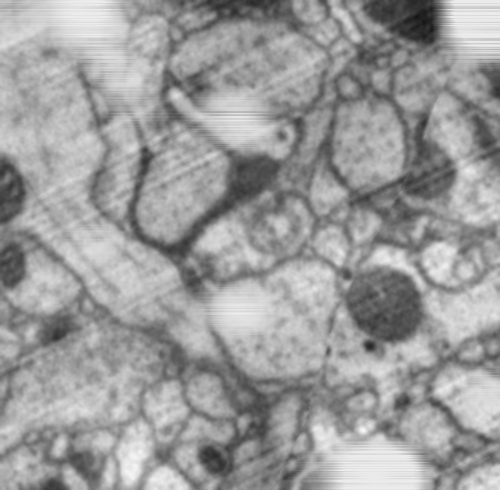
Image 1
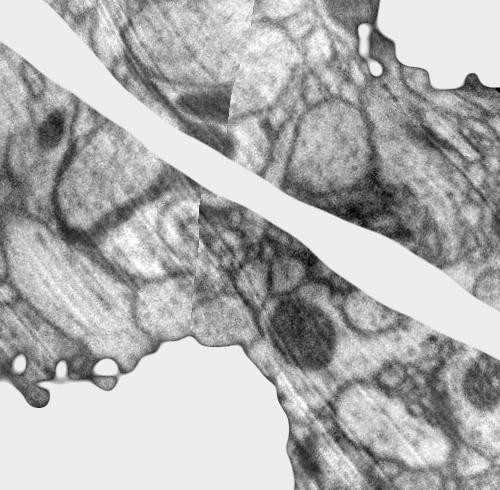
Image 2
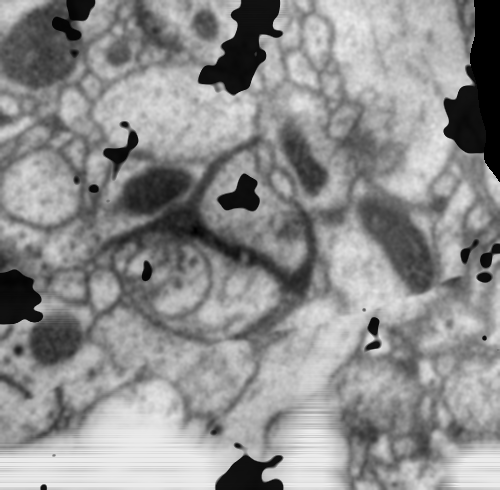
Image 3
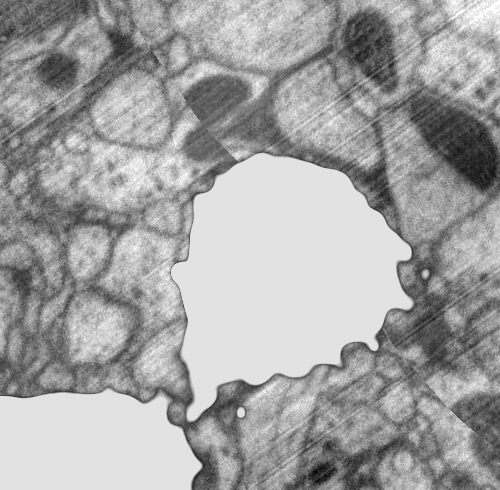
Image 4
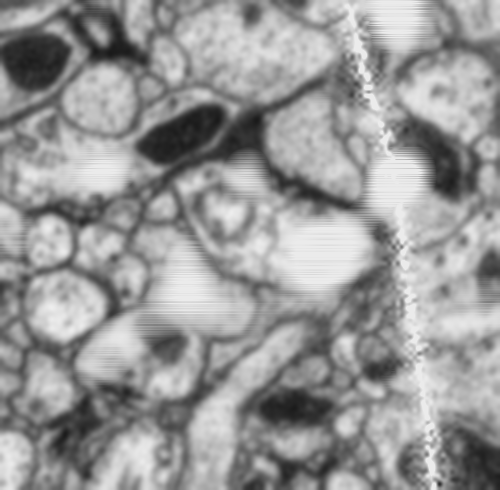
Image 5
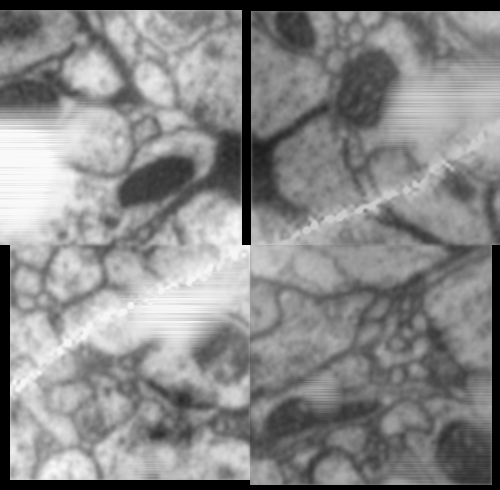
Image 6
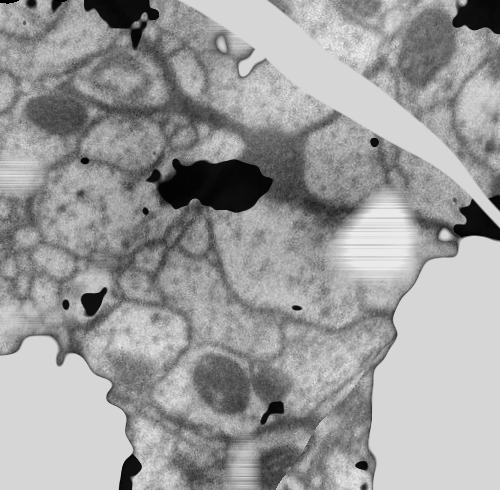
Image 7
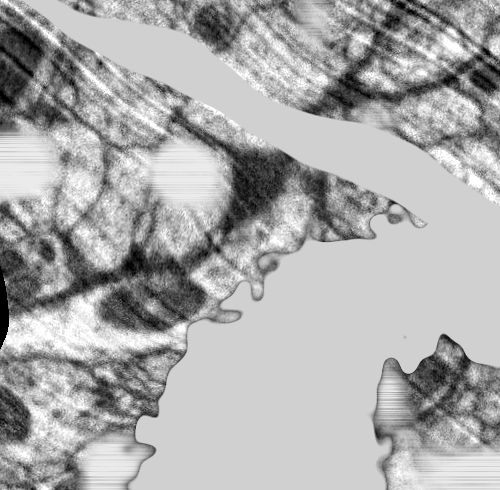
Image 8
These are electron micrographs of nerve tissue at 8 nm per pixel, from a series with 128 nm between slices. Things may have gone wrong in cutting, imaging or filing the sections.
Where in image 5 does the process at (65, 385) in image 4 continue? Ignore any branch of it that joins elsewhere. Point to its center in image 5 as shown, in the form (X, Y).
(4, 354)

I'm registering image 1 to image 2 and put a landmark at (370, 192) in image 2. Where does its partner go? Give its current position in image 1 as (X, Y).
(408, 200)

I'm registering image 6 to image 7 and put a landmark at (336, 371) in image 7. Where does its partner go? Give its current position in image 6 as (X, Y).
(331, 334)

